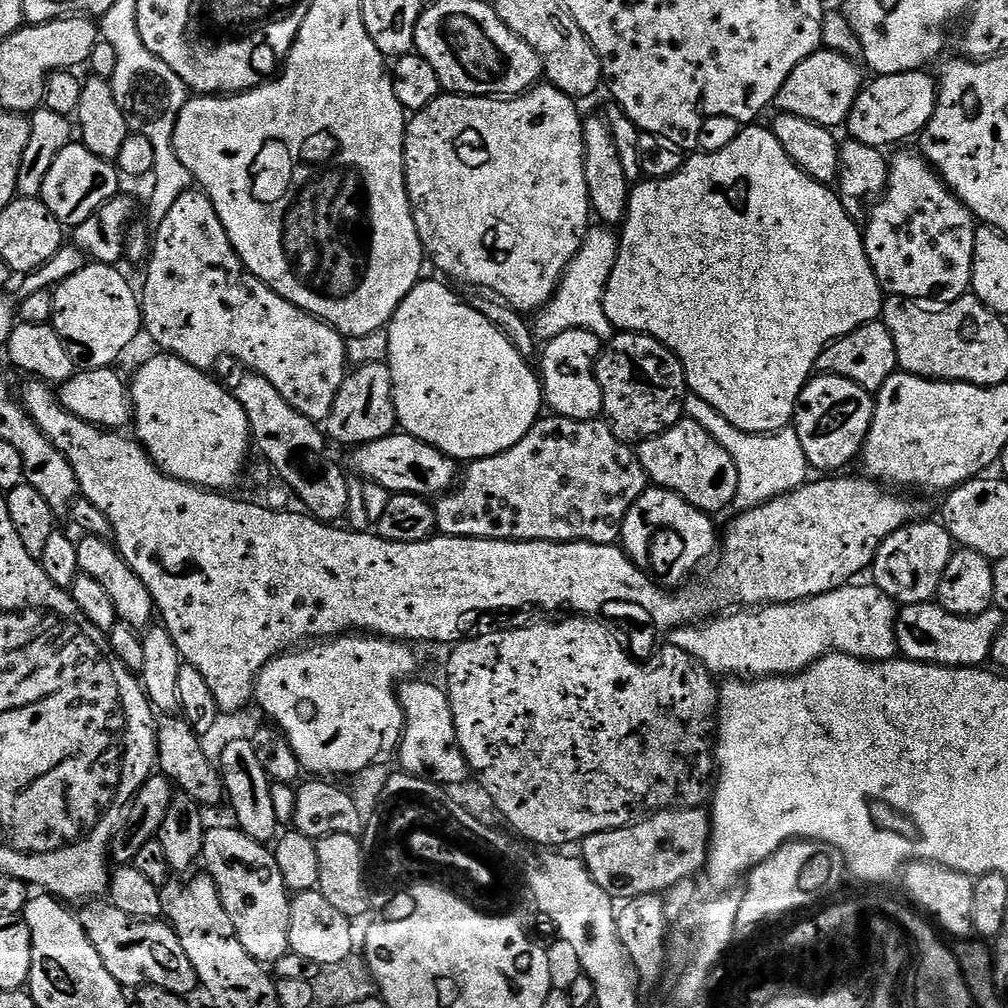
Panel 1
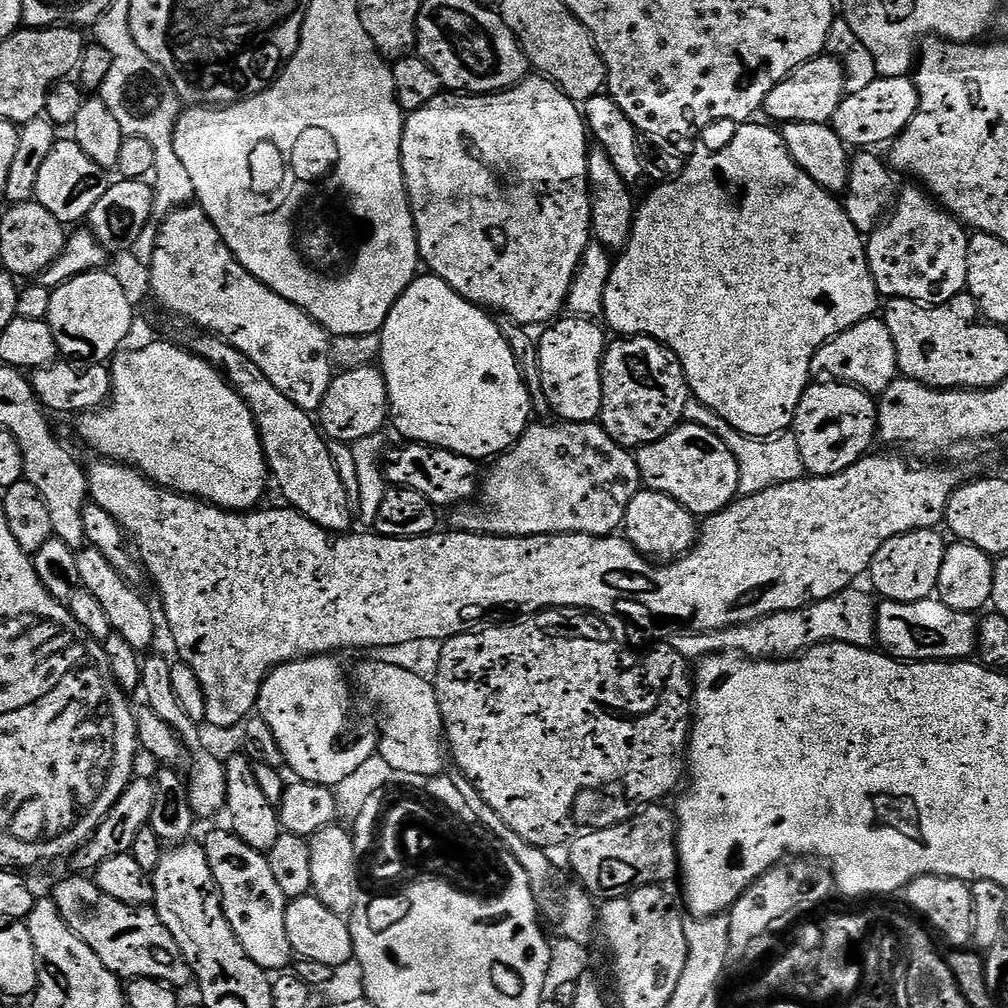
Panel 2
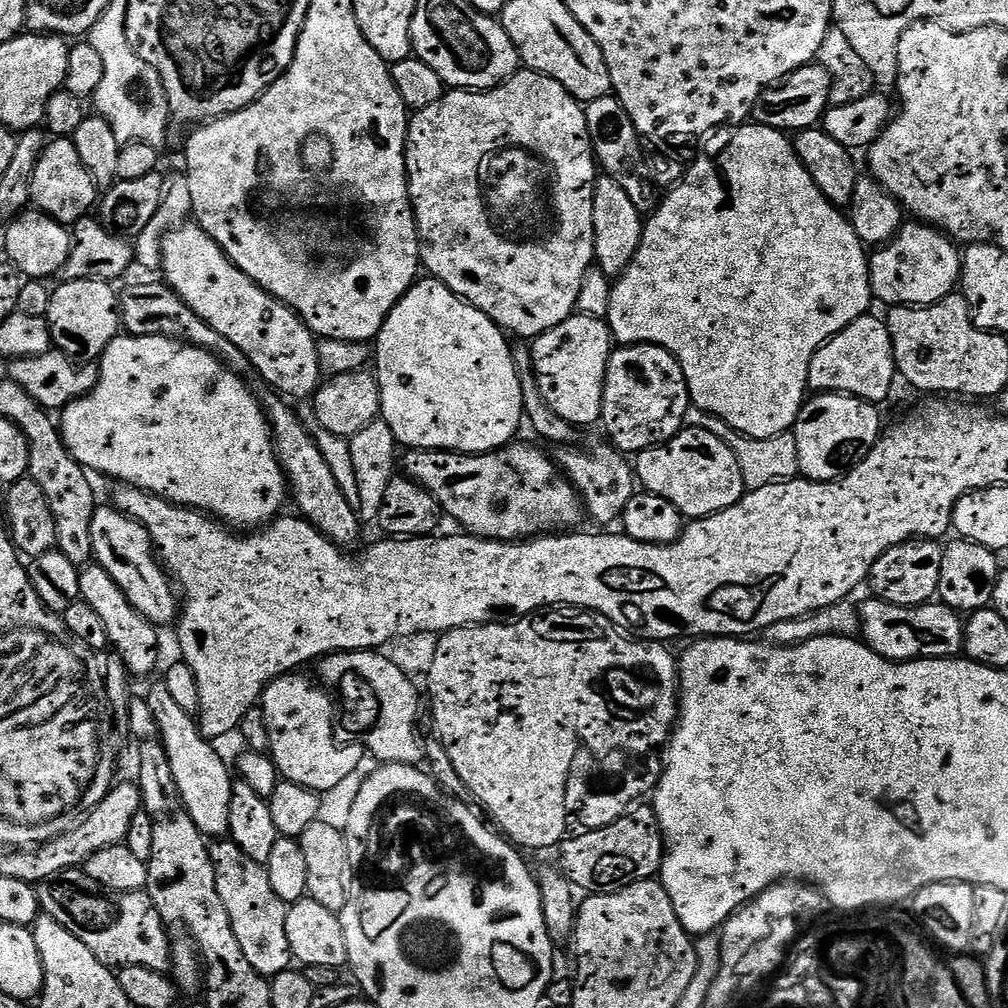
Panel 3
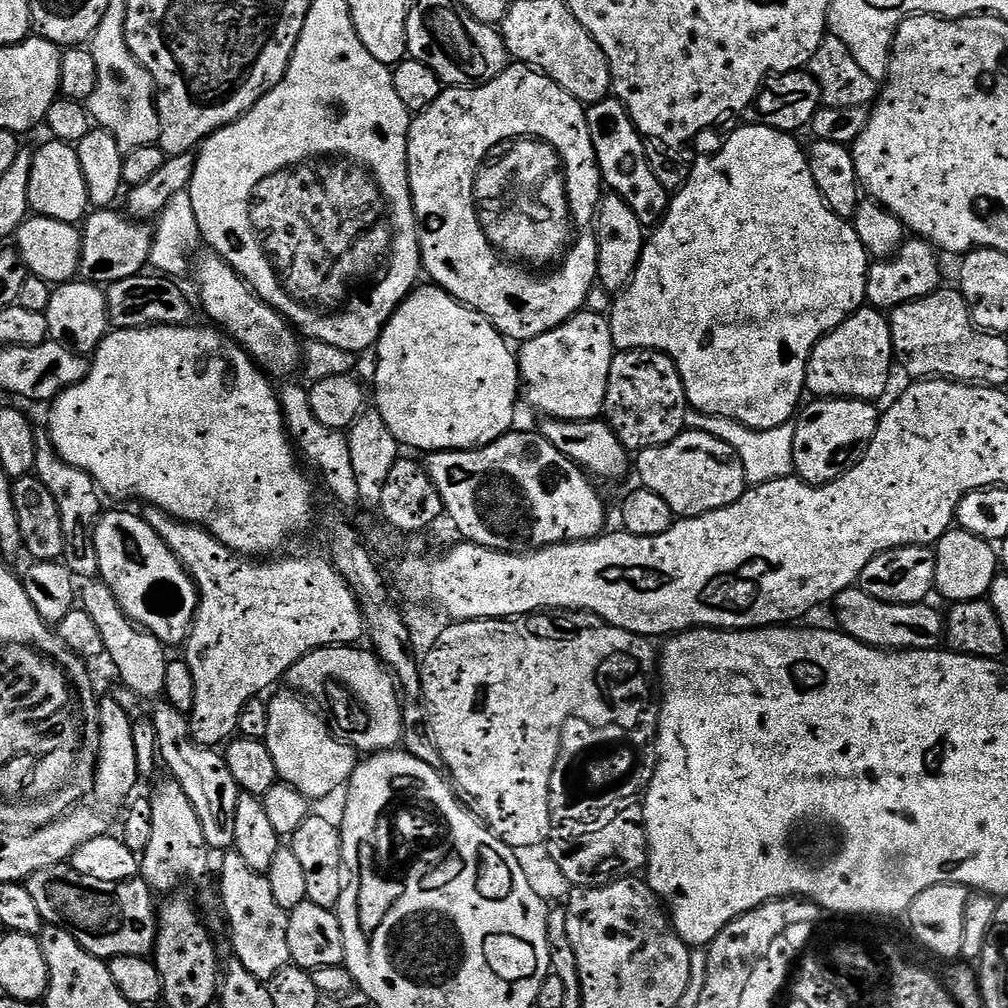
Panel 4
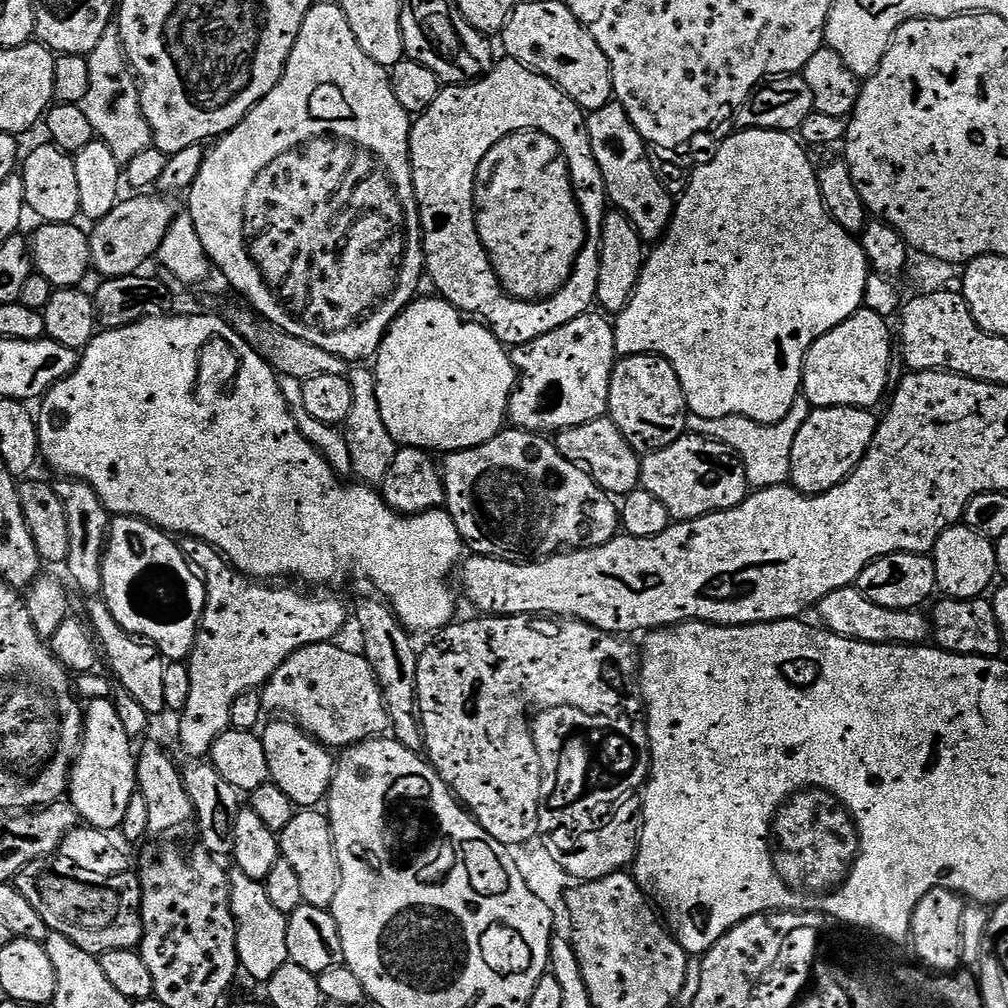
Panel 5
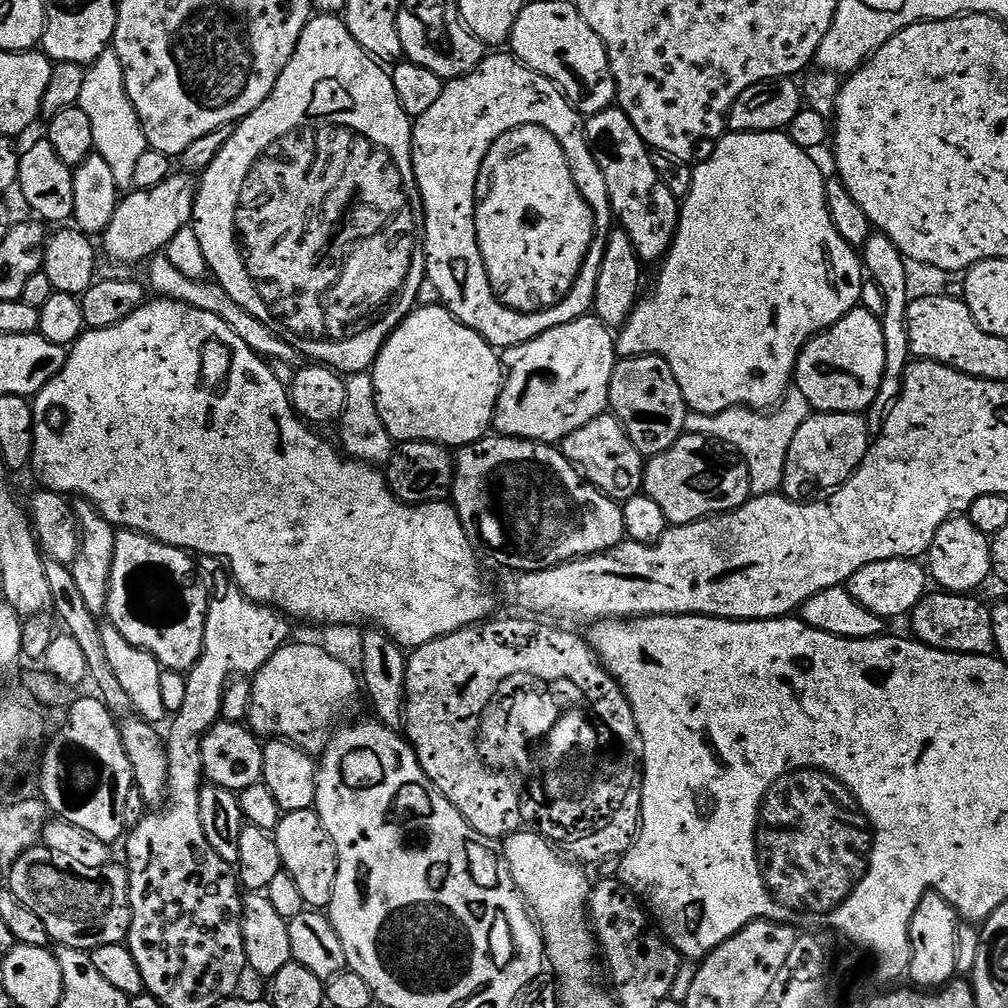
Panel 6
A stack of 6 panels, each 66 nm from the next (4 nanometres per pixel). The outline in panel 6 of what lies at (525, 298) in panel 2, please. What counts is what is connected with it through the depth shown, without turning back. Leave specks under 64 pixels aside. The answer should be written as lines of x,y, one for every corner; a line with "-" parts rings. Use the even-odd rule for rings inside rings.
511,54
485,55
474,71
461,76
459,80
445,83
444,93
438,98
438,102
434,102
434,106
430,106
426,114
415,117
411,154
416,185
420,188
420,197
424,203
422,239
426,257
426,280
429,285
436,287
436,292
440,295
439,303
456,319
477,332
493,348
507,350
524,344
527,340
533,340
535,336
541,336
554,326
574,322
578,317
589,315
593,311
598,270
602,266
608,233
614,224
614,213
608,199
604,169
600,168
592,157
592,150
582,127
581,113
573,108
568,97
556,87
555,82
530,70
-
528,128
539,128
559,143
572,187
580,197
580,204
588,208
588,220
592,220
592,236
588,236
588,248
584,248
584,256
580,256
580,268
576,268
572,284
564,288
564,296
560,296
556,304
544,304
544,308
516,308
516,304
508,304
508,300
504,300
504,296
496,292
496,284
488,284
488,276
492,276
492,272
488,272
488,256
484,256
484,248
480,248
478,178
482,178
482,171
491,157
491,150
498,146
500,139

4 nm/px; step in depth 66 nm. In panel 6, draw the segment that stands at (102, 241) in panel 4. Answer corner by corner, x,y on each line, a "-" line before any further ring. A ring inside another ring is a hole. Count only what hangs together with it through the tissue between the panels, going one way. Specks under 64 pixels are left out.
183,170
168,177
158,187
151,190
132,190
125,195
110,218
110,226
102,233
102,252
116,264
136,264
139,260
163,253
168,243
183,228
191,225
192,211
196,205
198,180
193,173

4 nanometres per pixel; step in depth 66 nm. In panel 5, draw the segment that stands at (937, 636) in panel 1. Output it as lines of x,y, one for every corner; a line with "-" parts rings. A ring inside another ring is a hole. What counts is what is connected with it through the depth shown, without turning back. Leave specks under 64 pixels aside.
854,586
839,588
826,598
822,598
818,605
820,612
819,623
825,629
847,640
861,640
867,644
911,644
920,646
932,635
932,626
927,615
920,610
894,610
886,606
878,606
866,598
866,594
859,592

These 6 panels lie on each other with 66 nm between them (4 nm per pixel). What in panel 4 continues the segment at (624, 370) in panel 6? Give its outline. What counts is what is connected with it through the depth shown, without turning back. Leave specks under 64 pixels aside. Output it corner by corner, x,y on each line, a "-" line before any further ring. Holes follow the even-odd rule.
641,350
639,352
616,352
610,366
610,378
606,386
603,419
612,427
614,434
623,442
625,448
633,453
641,452
644,448
657,448
668,444
681,432
685,431
684,419
690,410
686,390
682,378
669,356
661,352

